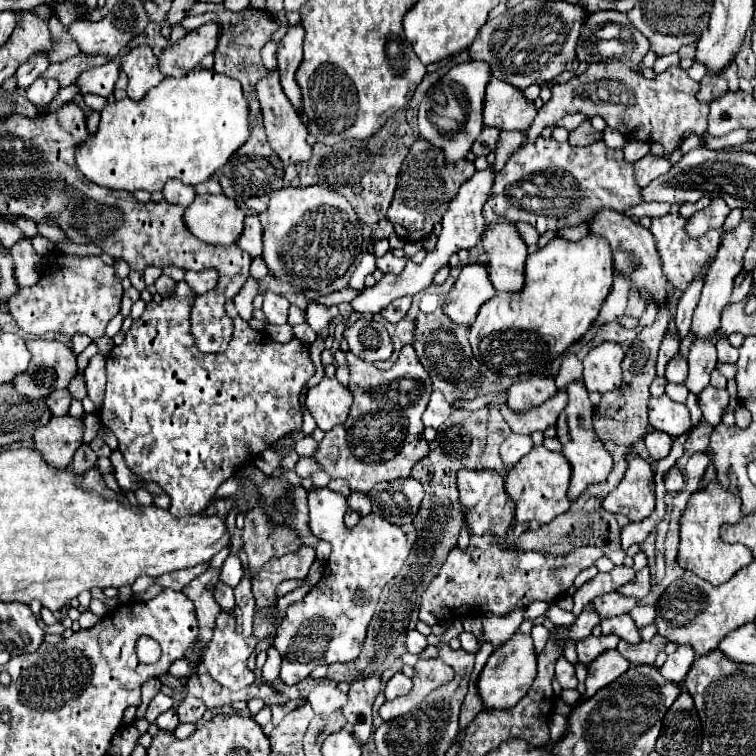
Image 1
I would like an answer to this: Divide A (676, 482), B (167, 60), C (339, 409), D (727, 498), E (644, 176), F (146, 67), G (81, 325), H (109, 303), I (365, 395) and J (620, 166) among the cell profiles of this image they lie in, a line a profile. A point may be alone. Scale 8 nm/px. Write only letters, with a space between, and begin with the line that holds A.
A
B
C
D
E
F
G H
I
J

